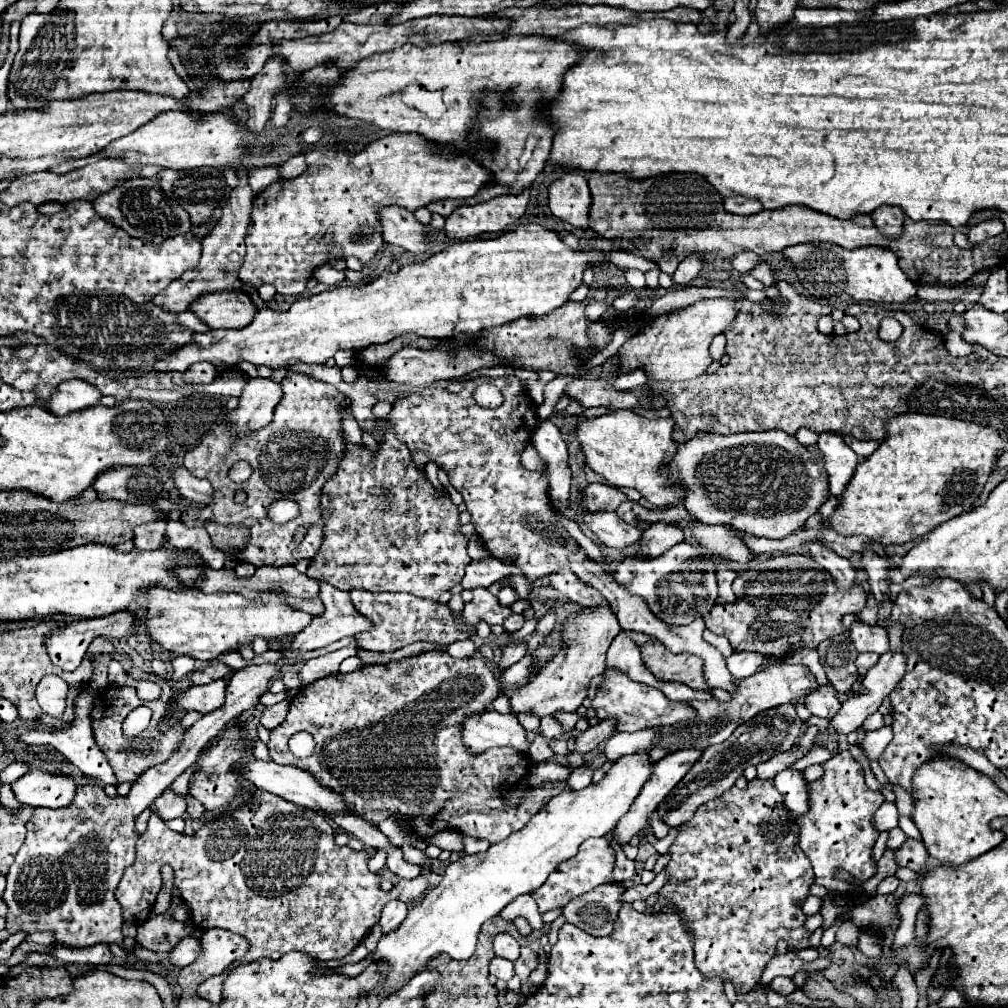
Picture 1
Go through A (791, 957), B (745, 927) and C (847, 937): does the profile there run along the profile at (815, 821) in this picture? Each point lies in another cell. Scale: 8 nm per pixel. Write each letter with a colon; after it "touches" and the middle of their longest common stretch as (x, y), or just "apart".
A: apart
B: touches (803, 850)
C: apart

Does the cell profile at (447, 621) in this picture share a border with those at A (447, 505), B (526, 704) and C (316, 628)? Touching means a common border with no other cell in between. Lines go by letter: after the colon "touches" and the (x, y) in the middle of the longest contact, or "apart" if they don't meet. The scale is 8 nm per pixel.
A: touches (394, 592)
B: apart
C: touches (362, 614)

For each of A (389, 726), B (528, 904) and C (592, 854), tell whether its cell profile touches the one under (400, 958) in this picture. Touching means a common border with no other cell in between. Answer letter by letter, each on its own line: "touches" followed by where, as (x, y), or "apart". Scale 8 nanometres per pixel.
A: touches (530, 818)
B: touches (513, 900)
C: touches (567, 860)

